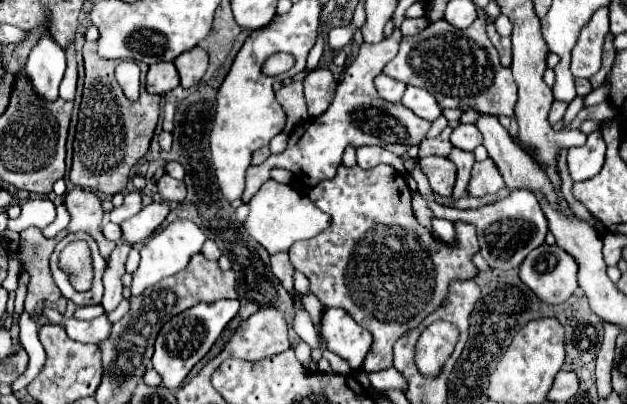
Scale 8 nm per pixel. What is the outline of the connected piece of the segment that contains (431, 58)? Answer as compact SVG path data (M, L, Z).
M477 18L467 30L457 30L447 20L429 24L421 34L403 38L397 56L383 72L409 86L425 88L441 108L475 108L491 116L513 116L517 102L517 84L511 70L501 66L499 54L485 34L485 18Z

